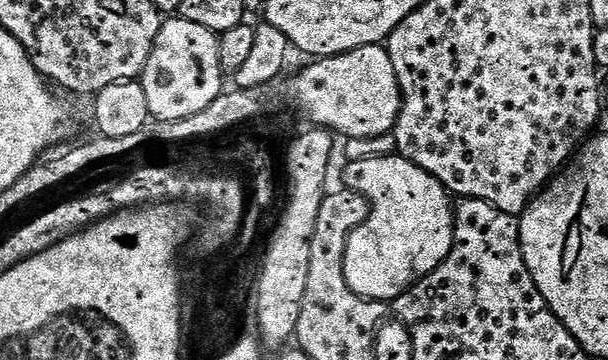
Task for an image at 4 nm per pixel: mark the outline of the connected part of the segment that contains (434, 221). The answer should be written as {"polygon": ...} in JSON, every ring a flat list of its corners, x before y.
{"polygon":[[397,154,351,160,346,166,341,183,370,203,370,213,348,238,344,278,356,295,371,302,405,297,452,250,455,205,451,193,432,174]]}

